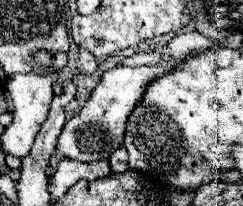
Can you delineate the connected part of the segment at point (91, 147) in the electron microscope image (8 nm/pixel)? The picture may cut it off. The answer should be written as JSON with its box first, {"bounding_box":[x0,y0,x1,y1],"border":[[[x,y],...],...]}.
{"bounding_box":[56,64,178,162],"border":[[[160,64],[160,66],[118,66],[108,72],[104,72],[102,80],[96,84],[90,100],[78,110],[62,128],[62,134],[56,142],[56,152],[60,158],[72,158],[78,162],[92,162],[92,160],[108,160],[110,154],[122,144],[124,132],[126,132],[126,120],[132,112],[132,108],[140,102],[146,84],[172,70],[178,64]]]}

